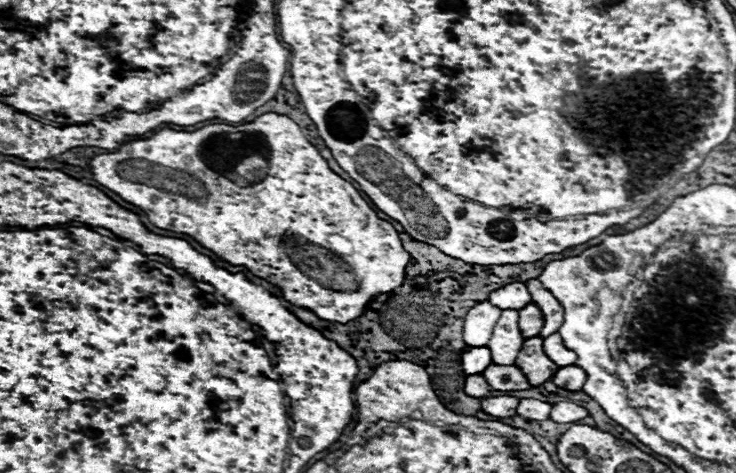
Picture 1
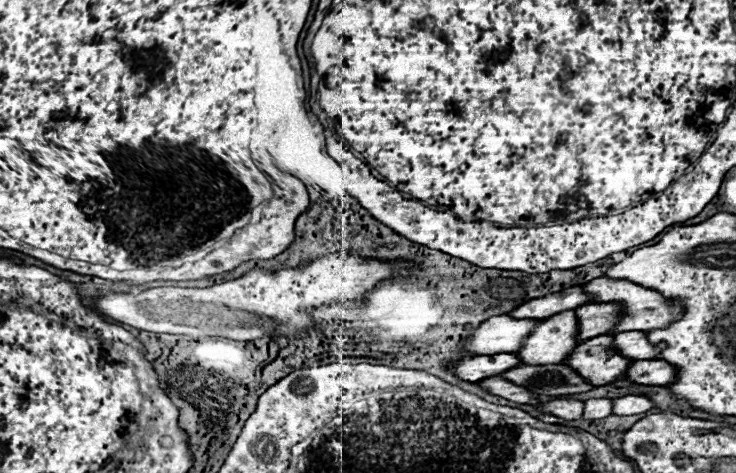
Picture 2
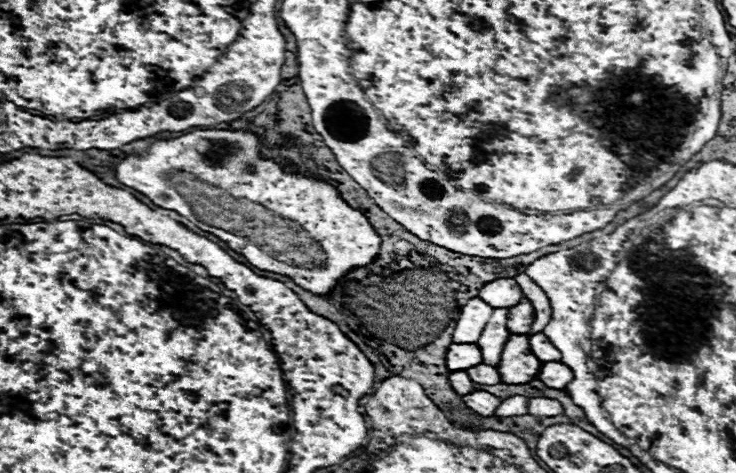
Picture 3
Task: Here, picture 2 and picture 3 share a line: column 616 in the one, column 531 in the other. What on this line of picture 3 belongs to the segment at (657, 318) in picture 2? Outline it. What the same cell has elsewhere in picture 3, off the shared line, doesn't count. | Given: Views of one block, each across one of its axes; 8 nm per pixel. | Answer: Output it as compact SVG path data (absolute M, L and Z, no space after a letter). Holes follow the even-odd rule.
M518 274L514 280L522 288L524 298L528 298L532 302L532 306L534 306L534 322L530 326L530 332L532 334L542 332L544 326L550 322L550 316L552 316L552 308L550 308L550 302L548 302L546 294L526 274Z

